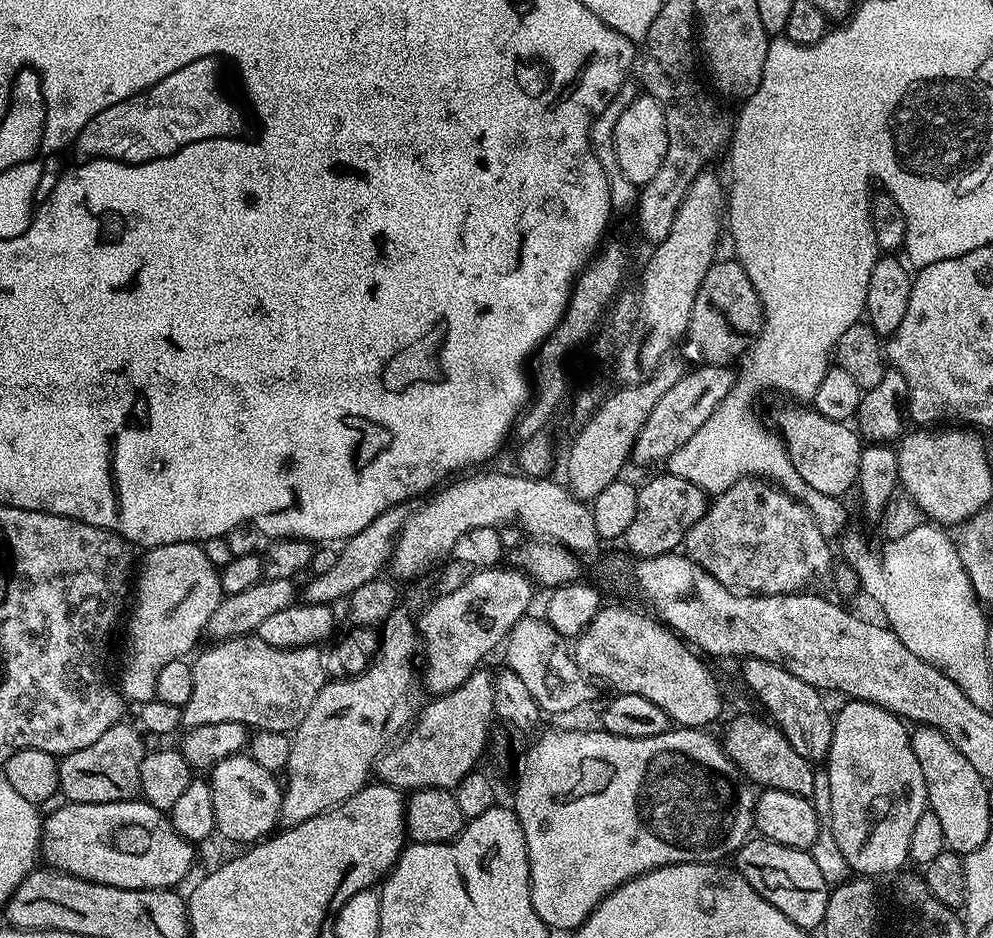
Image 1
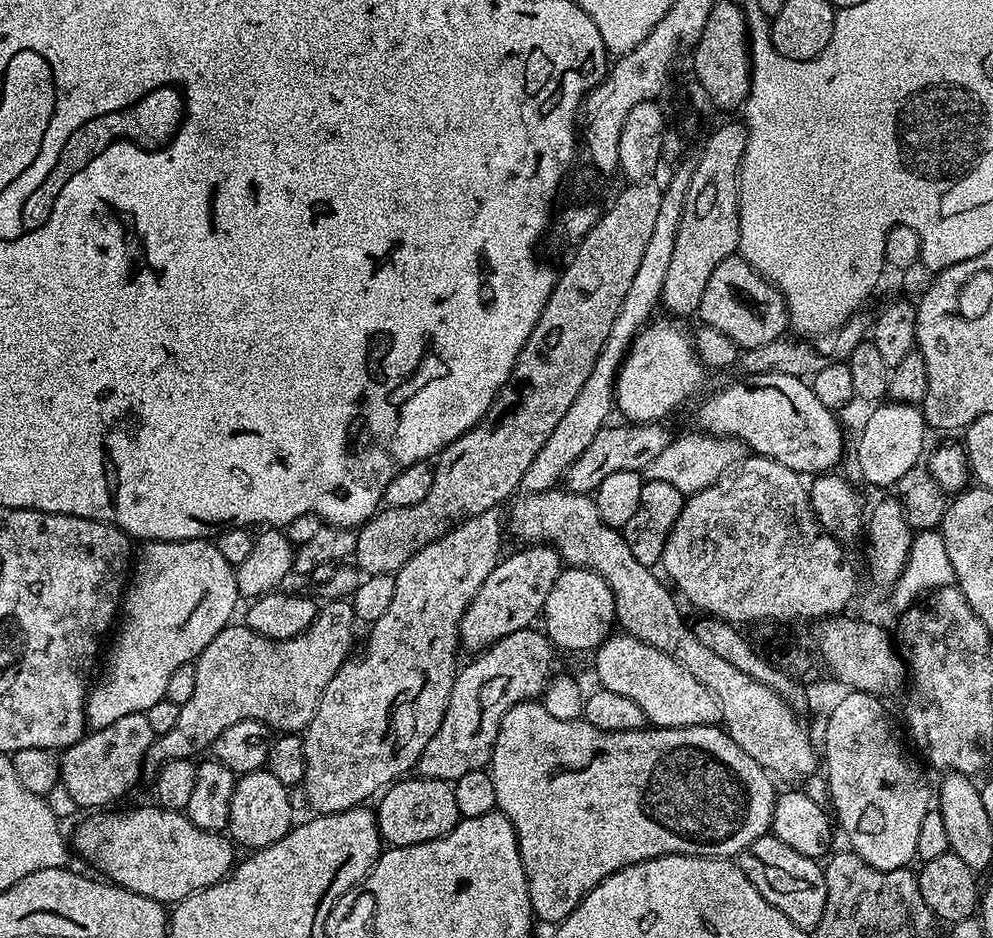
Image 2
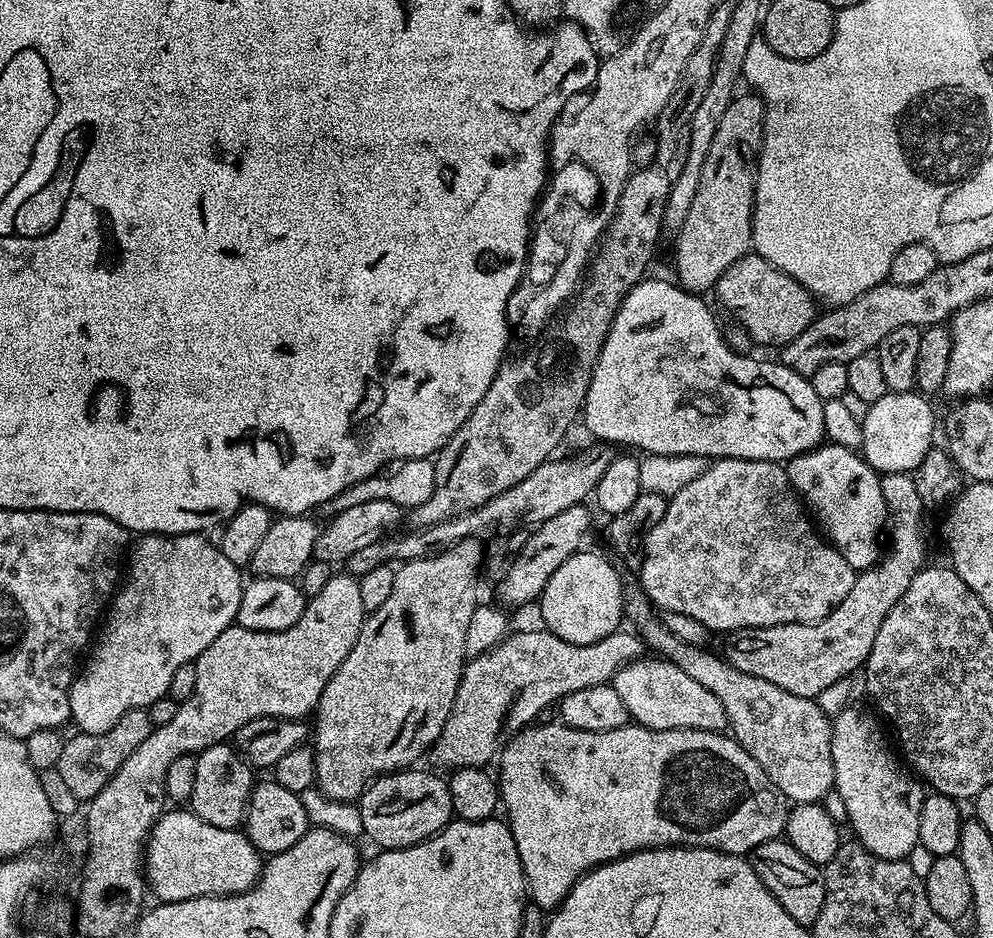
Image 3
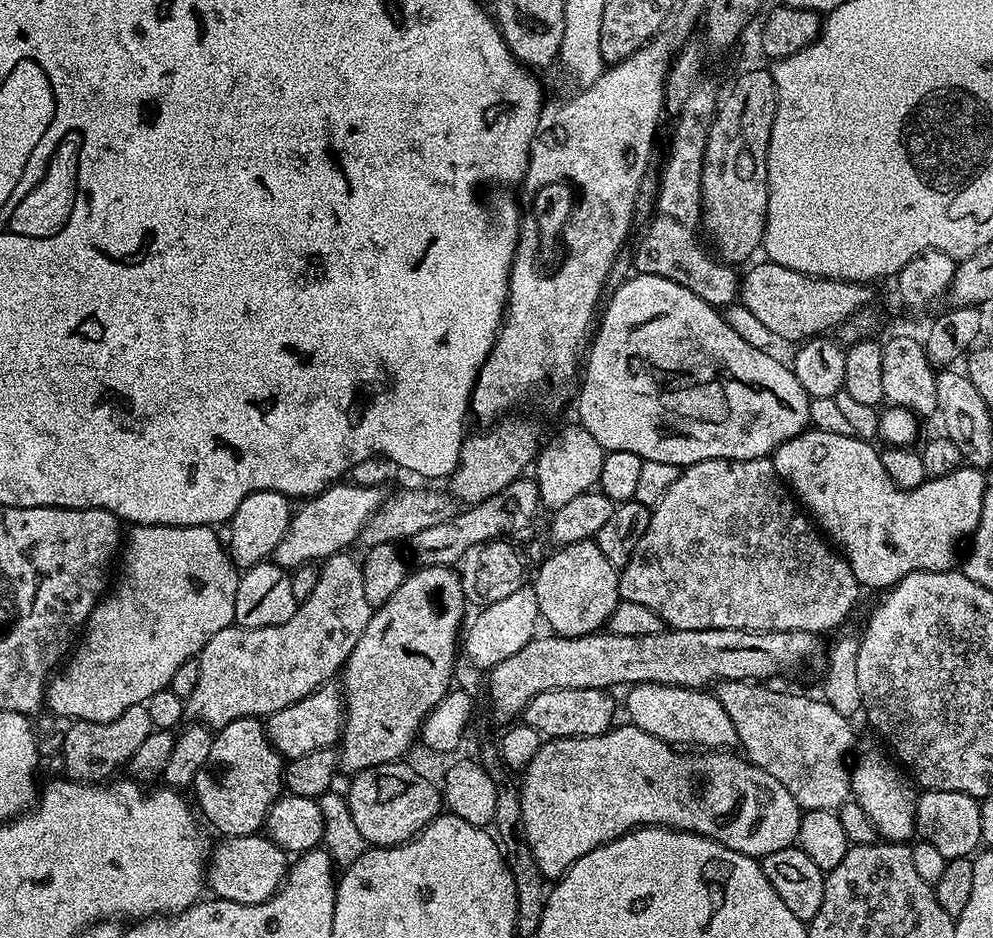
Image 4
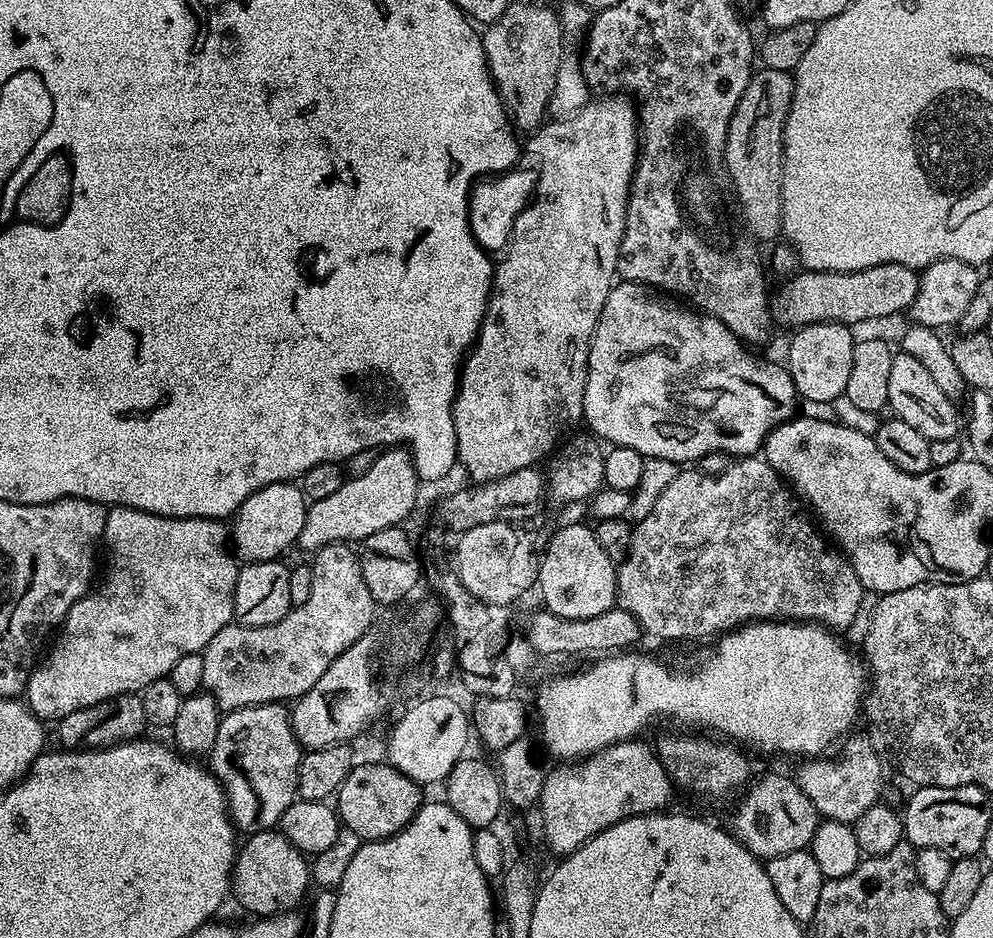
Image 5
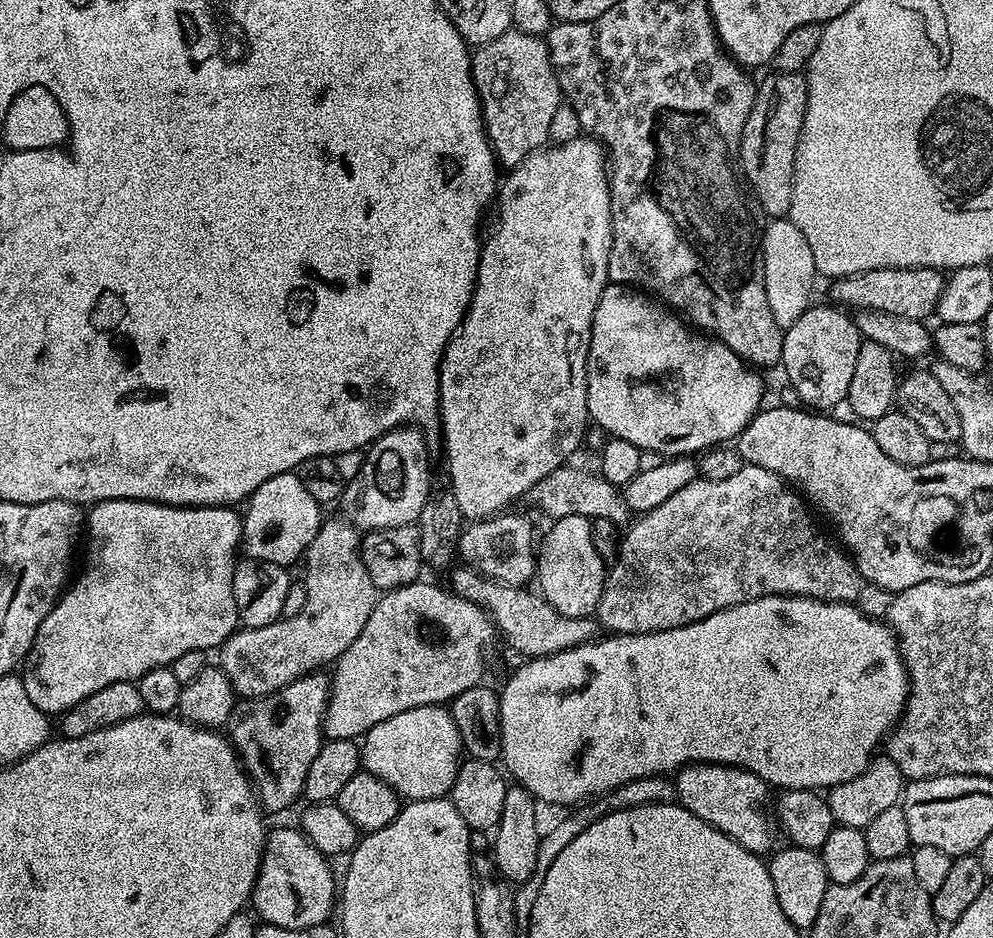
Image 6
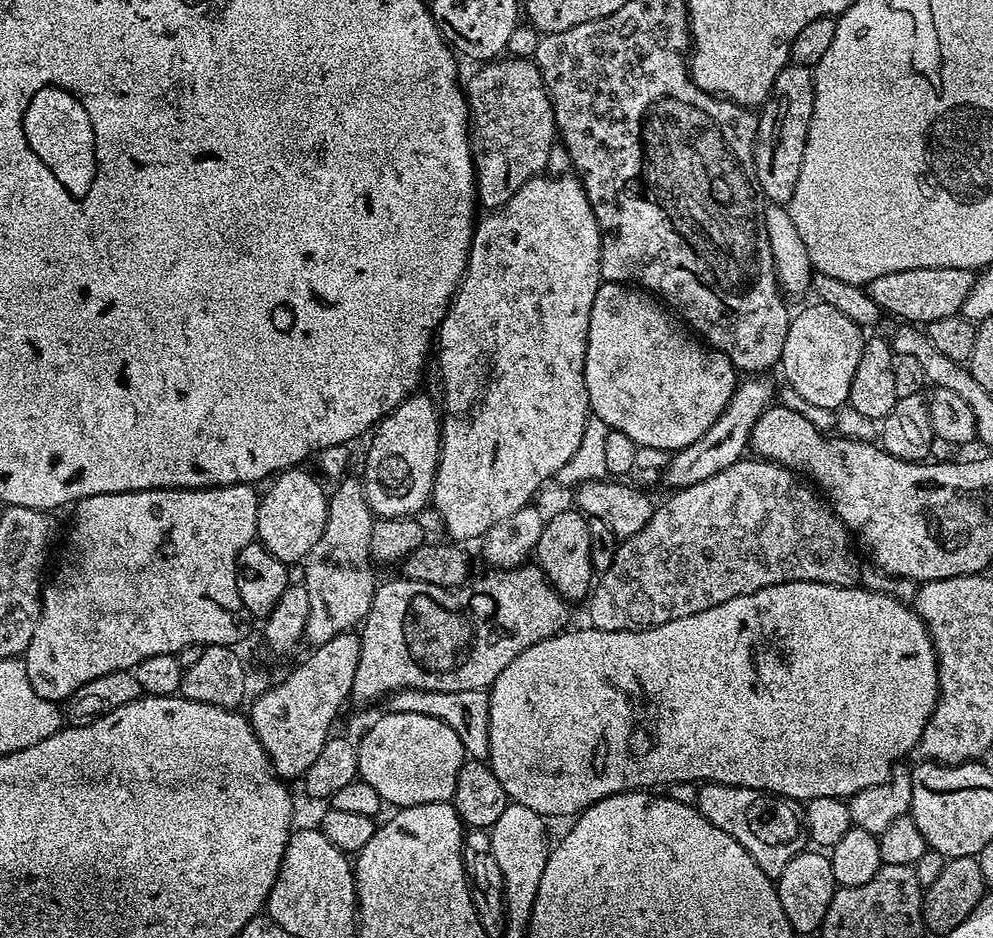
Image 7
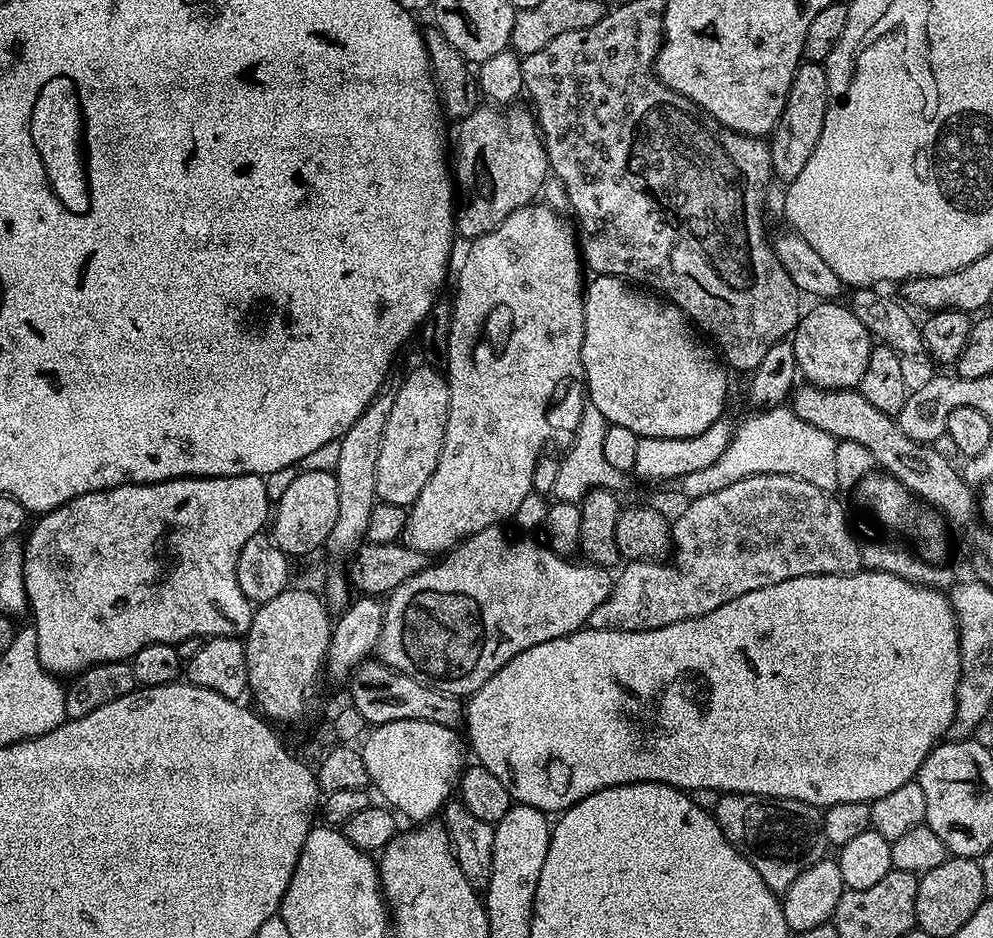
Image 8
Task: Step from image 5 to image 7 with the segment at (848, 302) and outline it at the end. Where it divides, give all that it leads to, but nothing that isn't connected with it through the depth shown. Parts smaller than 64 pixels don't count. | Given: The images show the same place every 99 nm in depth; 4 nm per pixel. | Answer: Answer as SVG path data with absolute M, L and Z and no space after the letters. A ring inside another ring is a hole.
M911 268L894 274L882 274L867 281L868 296L881 313L897 316L900 322L926 326L934 318L950 318L963 309L966 294L974 286L977 273L970 268Z

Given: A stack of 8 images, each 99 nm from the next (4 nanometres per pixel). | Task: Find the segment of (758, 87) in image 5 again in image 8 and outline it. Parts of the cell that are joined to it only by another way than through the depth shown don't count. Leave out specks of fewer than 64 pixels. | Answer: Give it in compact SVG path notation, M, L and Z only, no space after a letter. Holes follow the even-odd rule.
M804 62L794 74L794 82L790 86L790 94L786 98L786 106L782 110L782 118L776 129L770 133L770 158L772 159L772 175L777 181L791 182L802 174L802 166L810 162L810 154L814 146L818 146L818 134L822 134L822 122L826 118L828 105L828 87L823 63Z

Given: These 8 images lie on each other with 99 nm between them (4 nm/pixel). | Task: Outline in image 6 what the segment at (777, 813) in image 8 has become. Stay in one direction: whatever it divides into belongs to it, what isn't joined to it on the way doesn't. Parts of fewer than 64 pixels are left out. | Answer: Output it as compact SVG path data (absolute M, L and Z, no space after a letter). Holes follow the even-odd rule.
M690 764L687 768L679 769L675 773L674 779L678 790L679 804L686 810L690 810L690 814L702 818L702 822L714 826L714 830L726 834L746 850L757 854L765 854L764 852L768 851L771 853L777 847L778 824L775 819L768 820L768 812L770 816L770 796L768 800L770 785L762 778L750 774L744 768L731 768L729 764Z

